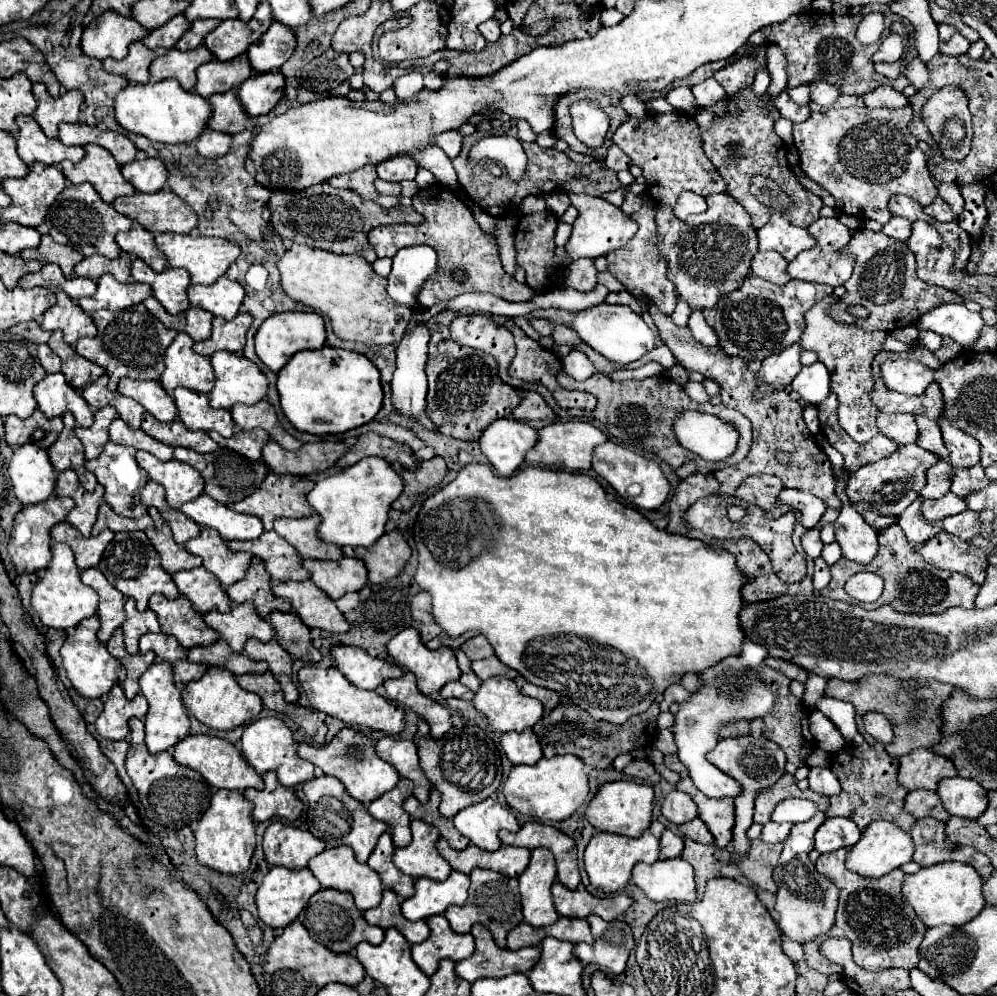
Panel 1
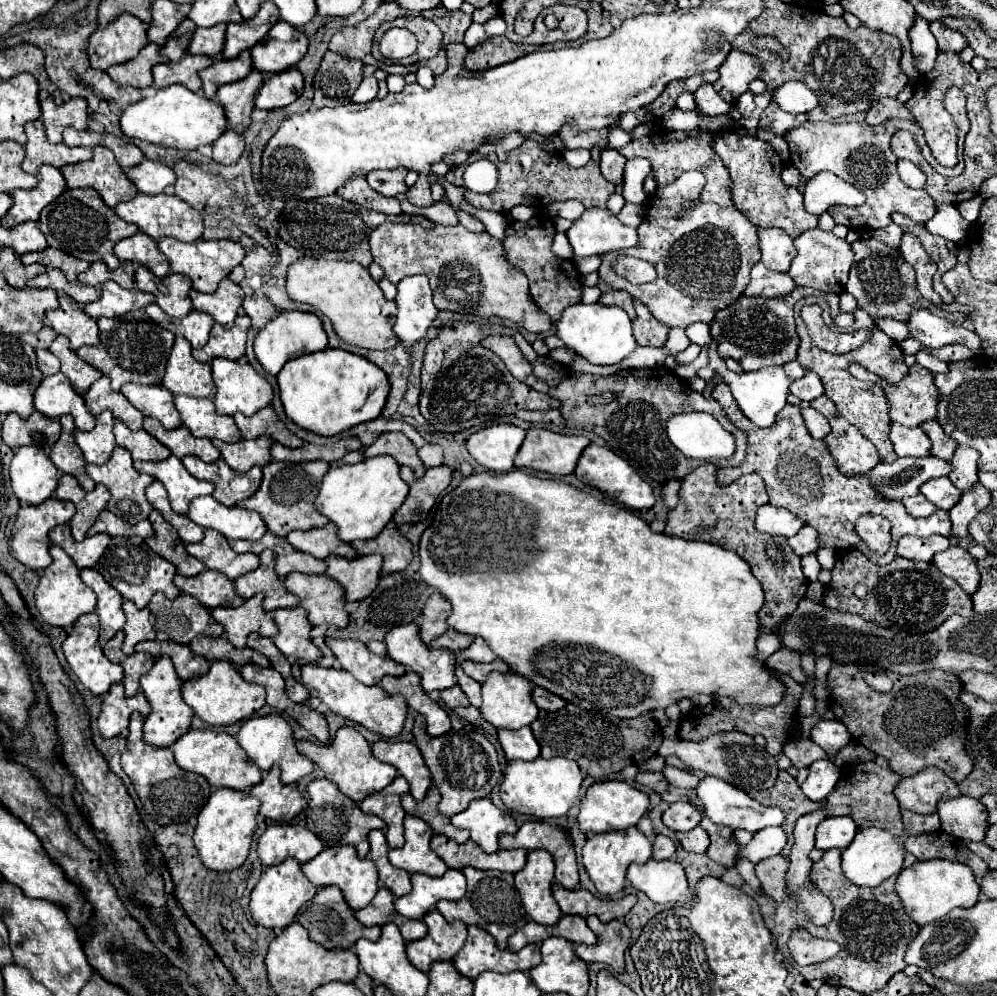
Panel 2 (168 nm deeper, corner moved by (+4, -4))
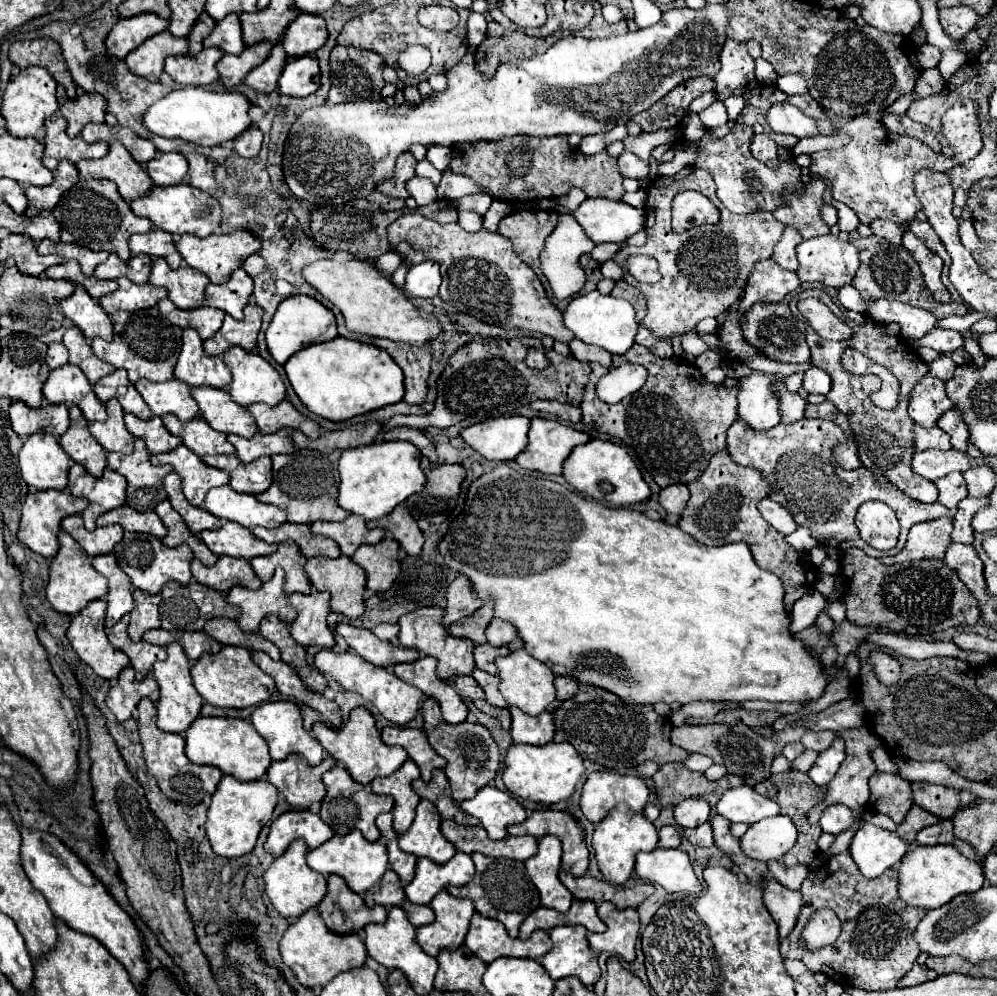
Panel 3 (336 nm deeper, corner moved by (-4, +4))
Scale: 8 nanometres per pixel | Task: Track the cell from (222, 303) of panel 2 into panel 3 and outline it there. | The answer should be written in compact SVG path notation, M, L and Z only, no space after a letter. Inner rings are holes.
M238 268L228 282L224 284L208 284L206 288L206 304L212 308L218 308L232 318L240 320L242 308L248 304L248 298L252 294L252 278Z

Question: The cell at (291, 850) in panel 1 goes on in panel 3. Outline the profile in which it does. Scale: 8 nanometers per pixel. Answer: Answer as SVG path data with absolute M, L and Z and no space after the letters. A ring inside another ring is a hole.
M288 810L272 822L264 848L272 856L280 856L288 844L298 838L304 838L308 848L316 848L332 836L332 828L328 828L318 814L312 814L310 810Z

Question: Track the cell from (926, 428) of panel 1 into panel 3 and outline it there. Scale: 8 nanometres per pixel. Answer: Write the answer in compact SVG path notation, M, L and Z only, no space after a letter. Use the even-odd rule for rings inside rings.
M950 408L940 420L938 420L938 426L950 434L950 442L952 442L952 448L960 450L960 452L966 452L966 444L968 444L968 428L964 424L964 416L958 408Z

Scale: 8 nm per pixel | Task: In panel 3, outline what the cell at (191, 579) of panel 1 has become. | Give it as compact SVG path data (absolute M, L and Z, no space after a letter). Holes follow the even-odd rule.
M222 556L214 566L204 566L200 560L192 560L192 576L218 592L228 592L232 586L246 586L246 588L260 588L262 582L260 578L252 572L252 566L244 558L234 558L234 556Z

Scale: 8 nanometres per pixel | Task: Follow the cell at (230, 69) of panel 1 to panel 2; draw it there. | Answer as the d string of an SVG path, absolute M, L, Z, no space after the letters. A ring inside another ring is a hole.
M244 50L232 60L220 60L214 62L212 66L200 70L200 80L202 80L202 94L206 98L214 98L218 86L230 84L236 80L246 78L252 72L252 56L250 50Z

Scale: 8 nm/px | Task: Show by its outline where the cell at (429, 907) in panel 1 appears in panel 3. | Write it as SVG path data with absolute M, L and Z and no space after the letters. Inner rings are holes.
M456 852L446 864L420 858L416 864L414 880L404 888L406 896L414 904L430 904L430 900L448 884L464 886L474 876L474 862L468 854Z

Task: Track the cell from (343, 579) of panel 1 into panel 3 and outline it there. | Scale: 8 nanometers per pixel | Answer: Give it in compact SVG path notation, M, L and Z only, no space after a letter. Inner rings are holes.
M384 538L378 544L364 544L356 550L352 560L360 564L368 574L370 590L388 590L400 576L398 560L400 544L392 538Z

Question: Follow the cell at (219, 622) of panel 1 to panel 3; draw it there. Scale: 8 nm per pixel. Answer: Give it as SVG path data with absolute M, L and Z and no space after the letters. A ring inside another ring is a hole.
M276 568L272 580L264 582L258 590L250 590L244 586L236 586L228 592L228 602L240 606L238 626L244 632L256 632L260 620L268 614L276 614L282 622L292 622L296 618L296 610L288 604L288 594L284 592L284 570Z

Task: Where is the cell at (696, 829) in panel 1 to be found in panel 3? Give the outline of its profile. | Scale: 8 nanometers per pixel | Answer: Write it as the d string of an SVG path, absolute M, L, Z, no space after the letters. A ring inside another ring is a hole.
M706 822L706 824L698 826L698 828L688 828L688 830L684 830L684 836L688 838L690 844L696 844L696 846L712 846L712 844L714 844L710 822Z

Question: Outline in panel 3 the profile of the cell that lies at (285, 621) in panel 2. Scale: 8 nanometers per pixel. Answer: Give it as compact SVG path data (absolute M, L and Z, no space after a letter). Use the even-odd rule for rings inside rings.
M312 590L310 594L290 594L288 600L298 610L298 618L290 624L292 638L302 646L332 648L336 640L326 622L326 616L330 614L330 596Z

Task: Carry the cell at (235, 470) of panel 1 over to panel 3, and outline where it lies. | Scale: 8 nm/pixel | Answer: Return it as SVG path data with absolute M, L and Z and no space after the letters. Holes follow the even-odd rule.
M202 456L208 466L226 470L230 474L230 486L236 492L260 494L272 484L272 460L268 456L256 458L250 464L240 462L236 456Z

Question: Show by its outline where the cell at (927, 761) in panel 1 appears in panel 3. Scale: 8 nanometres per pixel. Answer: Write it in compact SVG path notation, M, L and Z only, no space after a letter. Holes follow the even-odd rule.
M912 782L912 796L920 808L942 820L950 820L960 808L972 806L976 802L976 796L968 790L954 790L928 782Z

